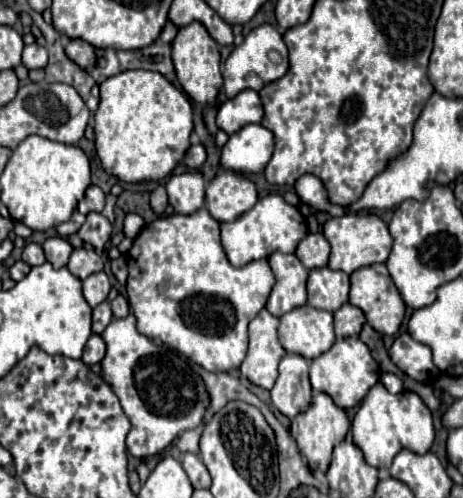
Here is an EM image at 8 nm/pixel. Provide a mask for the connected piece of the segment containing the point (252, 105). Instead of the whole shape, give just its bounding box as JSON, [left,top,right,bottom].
[216,89,264,135]

